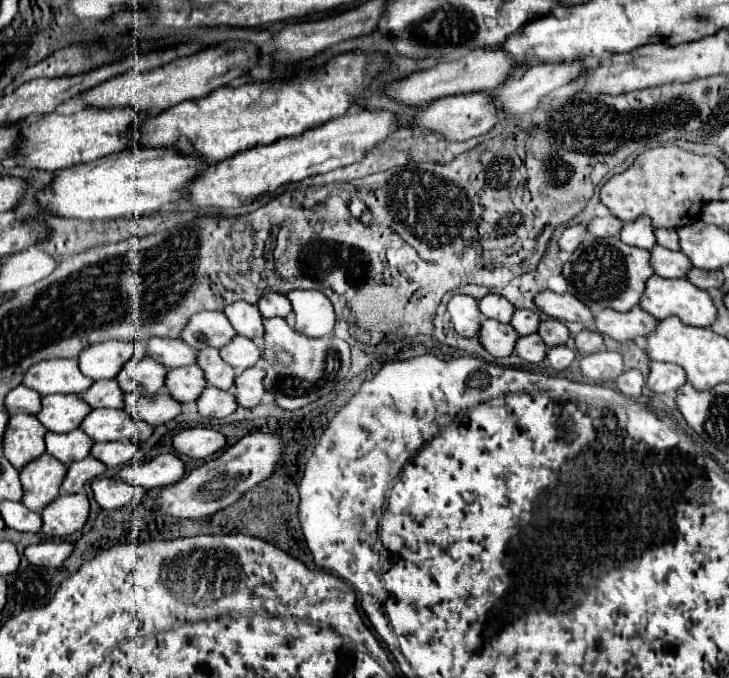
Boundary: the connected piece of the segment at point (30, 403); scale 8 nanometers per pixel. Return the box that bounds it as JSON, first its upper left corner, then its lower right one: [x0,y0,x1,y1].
[4,386,40,414]

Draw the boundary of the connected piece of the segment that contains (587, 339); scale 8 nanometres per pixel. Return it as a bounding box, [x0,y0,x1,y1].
[574,330,604,354]

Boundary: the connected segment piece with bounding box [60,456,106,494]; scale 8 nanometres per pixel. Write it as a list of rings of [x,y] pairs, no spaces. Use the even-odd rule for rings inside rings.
[[[88,456],[88,458],[68,466],[68,474],[66,474],[60,488],[62,488],[62,492],[70,492],[70,494],[84,492],[88,482],[102,476],[104,472],[106,472],[106,466],[98,460],[94,460],[92,456]]]

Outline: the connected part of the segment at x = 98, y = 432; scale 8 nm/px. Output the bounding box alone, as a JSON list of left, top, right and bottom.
[80,410,154,442]

